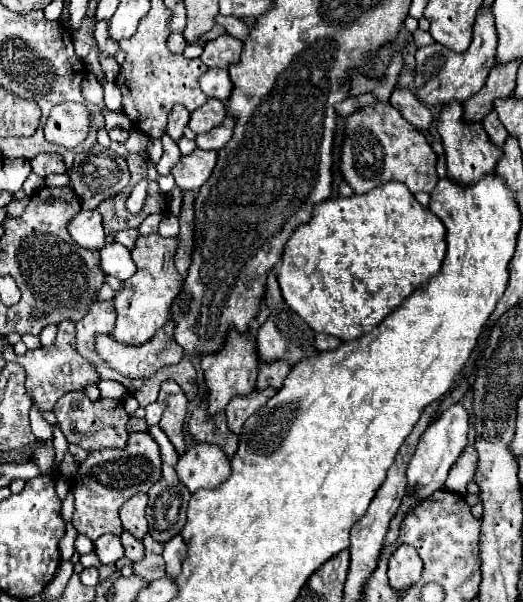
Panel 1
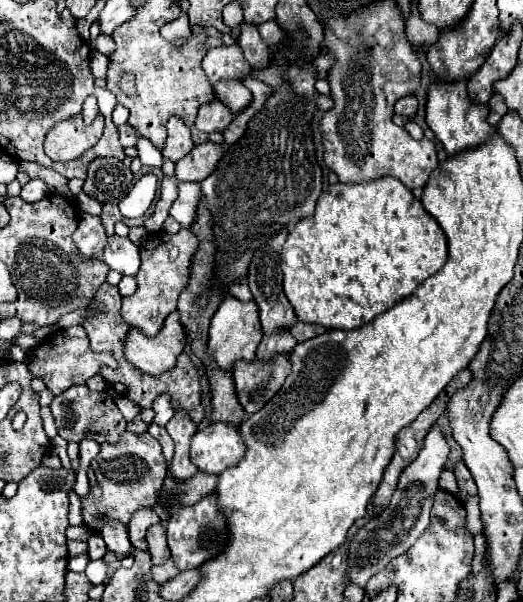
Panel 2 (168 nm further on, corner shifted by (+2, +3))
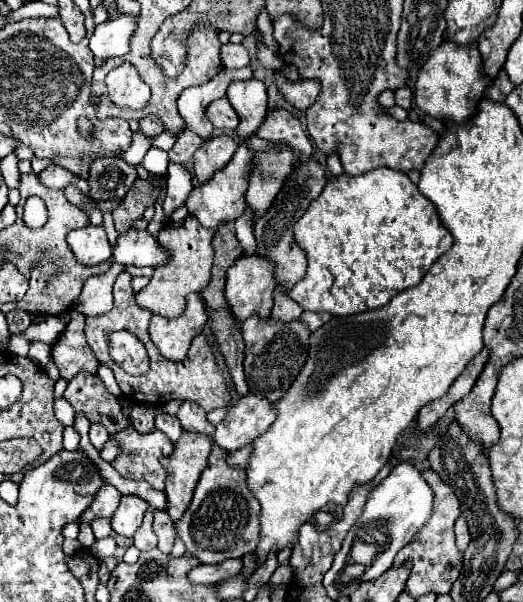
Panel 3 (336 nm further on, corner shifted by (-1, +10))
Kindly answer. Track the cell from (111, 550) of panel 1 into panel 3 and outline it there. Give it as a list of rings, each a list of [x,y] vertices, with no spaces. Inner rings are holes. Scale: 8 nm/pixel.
[[[133,495],[121,497],[119,507],[115,509],[115,513],[111,517],[113,531],[117,535],[123,535],[123,537],[133,537],[135,531],[137,531],[137,527],[143,521],[145,509],[149,509],[149,505],[143,499],[133,497]]]

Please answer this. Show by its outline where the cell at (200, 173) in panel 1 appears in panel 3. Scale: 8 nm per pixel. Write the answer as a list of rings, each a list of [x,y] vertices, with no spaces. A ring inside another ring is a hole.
[[[217,135],[201,143],[193,155],[193,175],[199,181],[207,181],[217,169],[223,169],[231,161],[235,149],[237,143],[231,135]]]

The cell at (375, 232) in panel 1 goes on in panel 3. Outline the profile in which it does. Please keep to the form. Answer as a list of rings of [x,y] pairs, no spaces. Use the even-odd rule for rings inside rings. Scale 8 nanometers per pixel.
[[[377,167],[365,175],[359,175],[359,177],[351,177],[347,173],[339,175],[339,177],[331,177],[325,185],[325,189],[321,191],[321,195],[309,205],[309,209],[305,211],[305,215],[295,223],[295,241],[297,245],[305,251],[307,255],[307,261],[309,261],[309,267],[307,267],[307,275],[289,291],[289,297],[299,303],[305,311],[327,311],[331,315],[355,315],[355,313],[363,313],[363,311],[369,311],[369,309],[379,309],[383,307],[387,301],[391,301],[391,297],[395,297],[397,293],[401,293],[403,289],[409,289],[409,287],[415,287],[423,275],[429,271],[429,267],[443,255],[451,249],[453,245],[453,239],[451,239],[451,233],[445,229],[445,225],[441,223],[439,215],[437,215],[437,209],[433,207],[433,203],[423,197],[417,189],[415,183],[411,183],[411,179],[401,173],[401,171],[393,171],[389,167]]]

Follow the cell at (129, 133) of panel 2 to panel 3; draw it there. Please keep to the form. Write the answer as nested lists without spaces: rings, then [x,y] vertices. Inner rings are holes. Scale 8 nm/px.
[[[149,115],[149,117],[139,121],[139,131],[137,133],[145,133],[145,135],[153,137],[153,135],[159,135],[161,131],[163,131],[163,121],[155,115]]]

